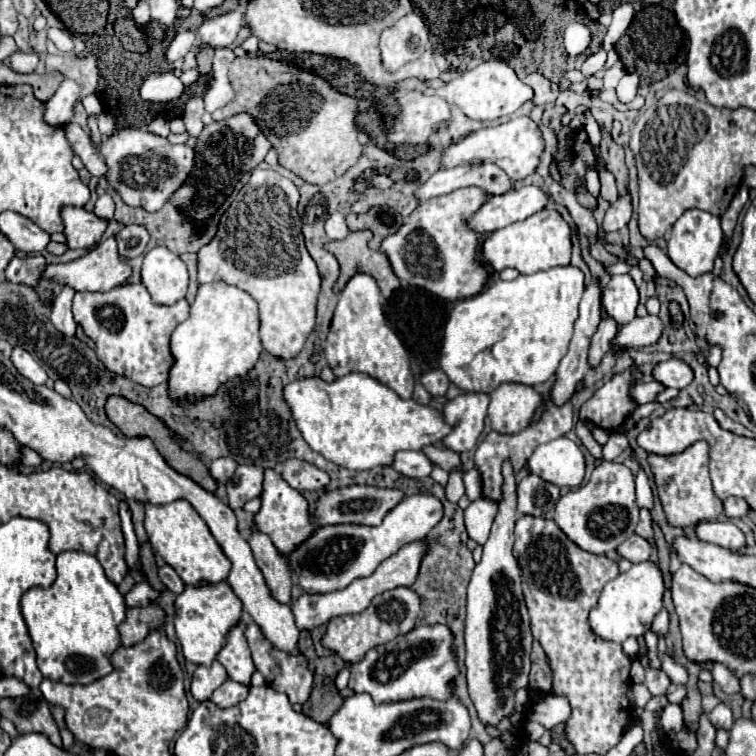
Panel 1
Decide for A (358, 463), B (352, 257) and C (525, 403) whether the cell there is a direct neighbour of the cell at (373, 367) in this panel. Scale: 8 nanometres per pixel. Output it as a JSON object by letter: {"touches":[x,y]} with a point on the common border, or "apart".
{"A":{"touches":[379,382]},"B":{"touches":[364,273]},"C":"apart"}

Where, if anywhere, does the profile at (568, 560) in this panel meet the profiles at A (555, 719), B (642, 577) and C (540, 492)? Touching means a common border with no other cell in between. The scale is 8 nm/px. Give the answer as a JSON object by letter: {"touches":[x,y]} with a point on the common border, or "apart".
{"A":{"touches":[569,714]},"B":{"touches":[591,611]},"C":{"touches":[533,516]}}

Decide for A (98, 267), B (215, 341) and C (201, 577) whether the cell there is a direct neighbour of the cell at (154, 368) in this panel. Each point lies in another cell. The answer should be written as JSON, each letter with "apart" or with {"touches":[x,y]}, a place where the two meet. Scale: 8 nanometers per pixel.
{"A":{"touches":[99,291]},"B":{"touches":[169,341]},"C":"apart"}

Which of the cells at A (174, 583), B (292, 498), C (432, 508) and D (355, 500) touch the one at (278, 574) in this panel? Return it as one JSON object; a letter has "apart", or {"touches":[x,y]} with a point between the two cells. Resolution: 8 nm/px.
{"A":"apart","B":{"touches":[271,540]},"C":{"touches":[290,568]},"D":"apart"}

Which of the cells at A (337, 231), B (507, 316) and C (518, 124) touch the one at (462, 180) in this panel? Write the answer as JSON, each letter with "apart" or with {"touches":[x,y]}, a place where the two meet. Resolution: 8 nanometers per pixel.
{"A":"apart","B":"apart","C":{"touches":[481,163]}}

